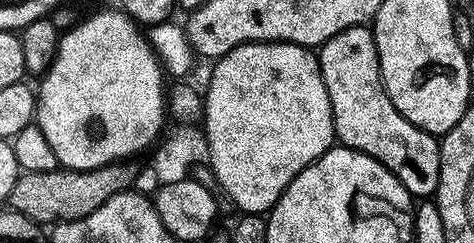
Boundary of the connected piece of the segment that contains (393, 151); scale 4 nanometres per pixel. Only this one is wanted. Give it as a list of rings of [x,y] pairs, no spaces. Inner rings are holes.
[[[368,26],[352,27],[350,31],[344,31],[342,35],[335,36],[331,42],[320,48],[319,62],[331,97],[336,138],[352,151],[362,151],[365,155],[379,160],[397,178],[402,188],[406,187],[411,194],[418,195],[418,200],[432,200],[441,187],[442,144],[432,135],[421,131],[411,121],[405,120],[389,99],[382,79],[374,32]]]

